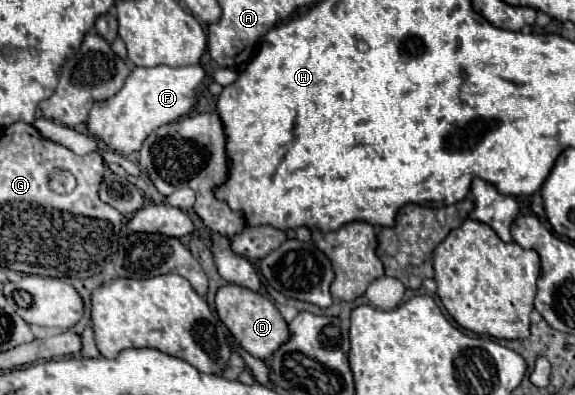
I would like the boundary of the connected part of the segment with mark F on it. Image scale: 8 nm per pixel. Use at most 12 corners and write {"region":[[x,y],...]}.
{"region":[[134,67],[92,107],[88,129],[132,155],[188,115],[204,81],[190,67]]}

